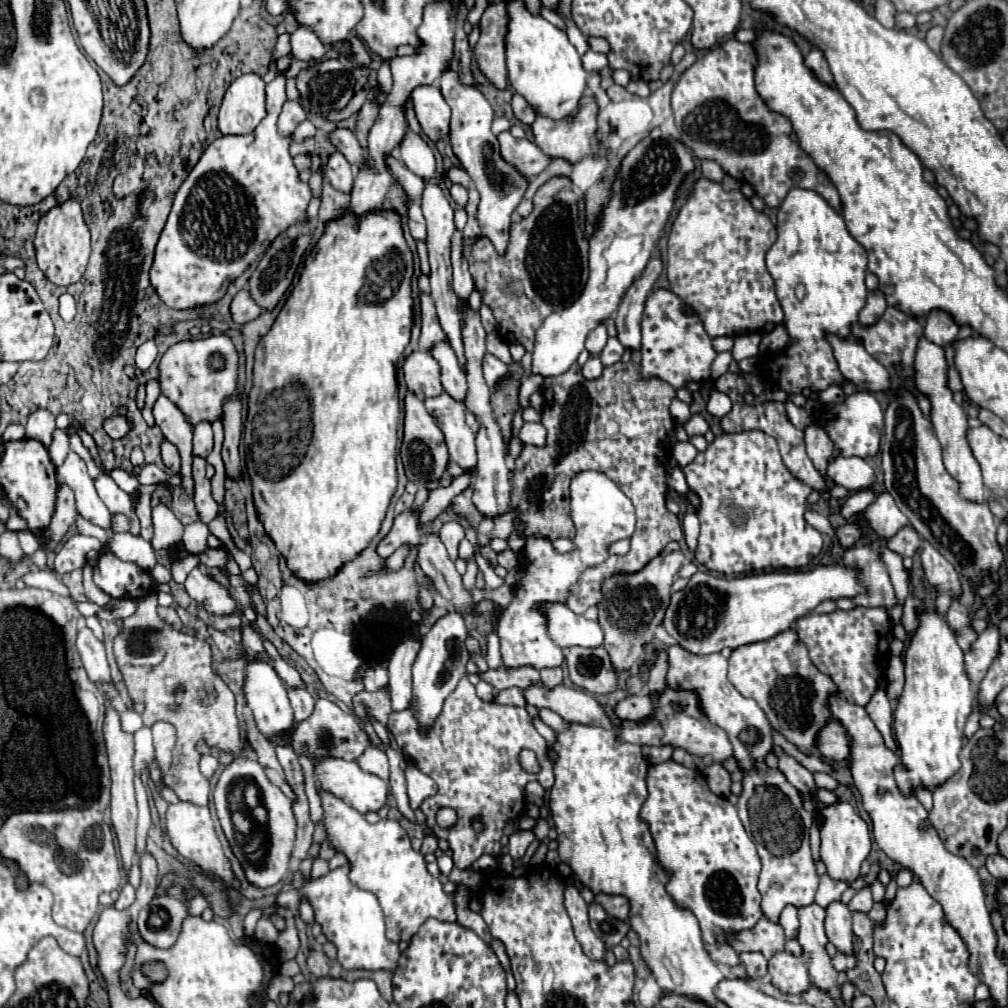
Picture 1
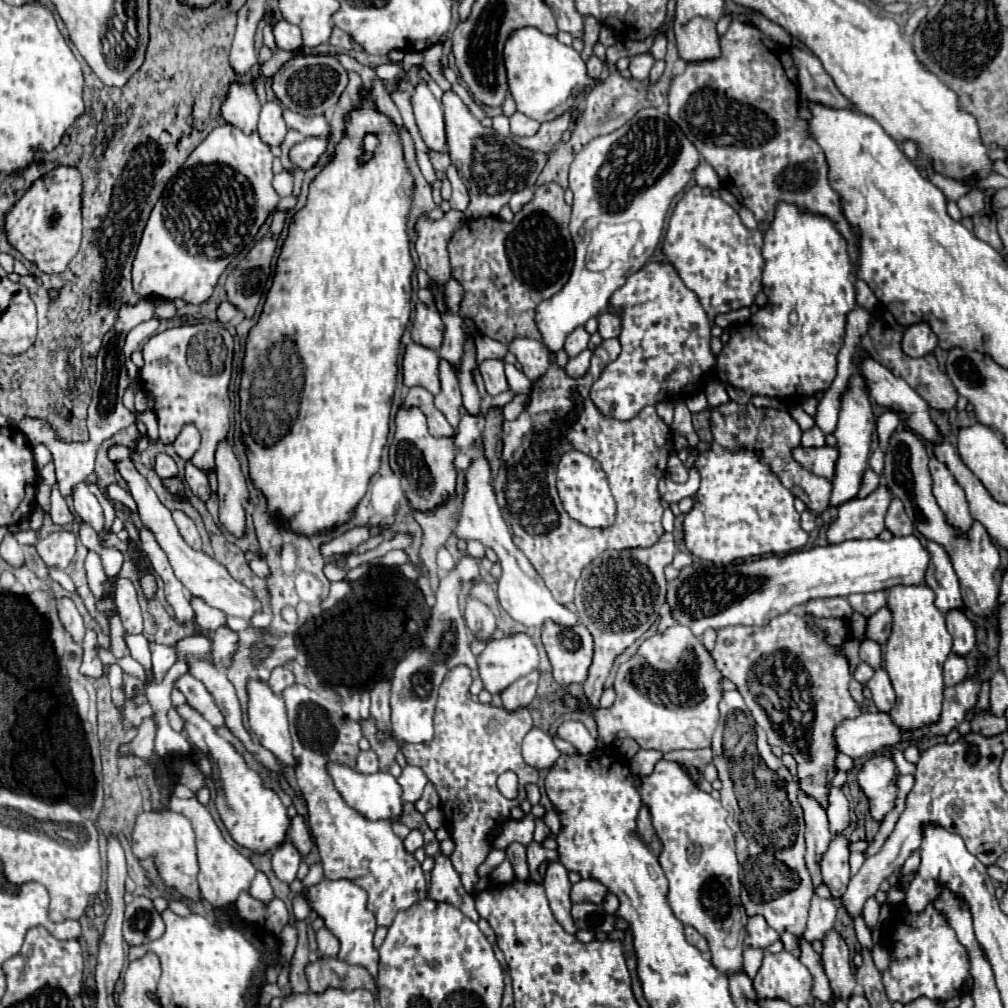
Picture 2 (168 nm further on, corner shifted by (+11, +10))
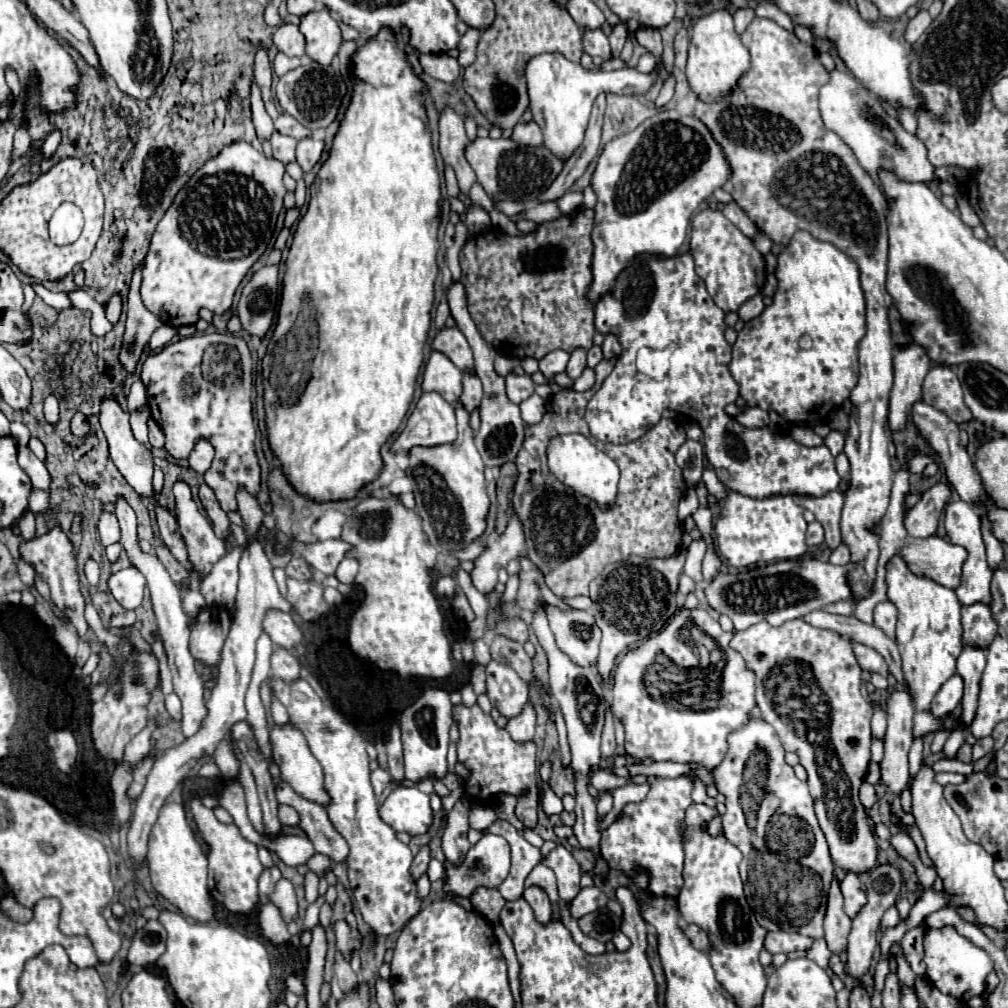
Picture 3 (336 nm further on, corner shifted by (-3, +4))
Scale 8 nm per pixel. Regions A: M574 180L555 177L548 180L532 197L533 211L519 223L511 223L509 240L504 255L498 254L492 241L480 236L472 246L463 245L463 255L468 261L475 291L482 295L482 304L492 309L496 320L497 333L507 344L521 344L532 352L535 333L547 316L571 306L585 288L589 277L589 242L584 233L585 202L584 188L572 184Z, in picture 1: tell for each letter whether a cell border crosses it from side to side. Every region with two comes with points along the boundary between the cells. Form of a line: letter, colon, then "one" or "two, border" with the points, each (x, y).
A: one

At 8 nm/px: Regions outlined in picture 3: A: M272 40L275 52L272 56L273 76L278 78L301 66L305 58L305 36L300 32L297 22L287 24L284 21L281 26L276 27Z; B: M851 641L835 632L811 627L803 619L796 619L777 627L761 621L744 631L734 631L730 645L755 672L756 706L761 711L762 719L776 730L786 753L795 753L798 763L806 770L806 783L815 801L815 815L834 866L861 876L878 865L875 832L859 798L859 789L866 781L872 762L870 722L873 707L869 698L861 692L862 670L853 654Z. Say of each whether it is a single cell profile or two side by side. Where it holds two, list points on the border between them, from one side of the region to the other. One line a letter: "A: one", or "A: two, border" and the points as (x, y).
A: two, border (275, 50), (289, 55), (302, 58)
B: one

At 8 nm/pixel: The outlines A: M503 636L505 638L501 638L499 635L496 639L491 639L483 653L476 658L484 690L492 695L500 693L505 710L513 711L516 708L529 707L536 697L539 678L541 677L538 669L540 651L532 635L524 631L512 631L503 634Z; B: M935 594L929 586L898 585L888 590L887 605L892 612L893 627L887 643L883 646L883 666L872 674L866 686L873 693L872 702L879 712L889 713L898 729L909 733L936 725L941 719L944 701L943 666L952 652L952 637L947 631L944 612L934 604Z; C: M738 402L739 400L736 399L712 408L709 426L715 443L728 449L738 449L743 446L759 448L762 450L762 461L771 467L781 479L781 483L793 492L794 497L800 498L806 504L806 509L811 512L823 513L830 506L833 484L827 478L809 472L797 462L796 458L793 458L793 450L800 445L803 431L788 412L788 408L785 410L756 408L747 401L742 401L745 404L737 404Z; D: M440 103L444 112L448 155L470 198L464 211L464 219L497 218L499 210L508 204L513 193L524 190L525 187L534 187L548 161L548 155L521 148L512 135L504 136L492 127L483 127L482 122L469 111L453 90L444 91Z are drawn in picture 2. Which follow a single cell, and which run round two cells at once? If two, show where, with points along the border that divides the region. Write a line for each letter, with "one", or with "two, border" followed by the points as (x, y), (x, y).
A: two, border (537, 669), (535, 668), (519, 677), (499, 692)
B: two, border (883, 665), (895, 694), (894, 704), (887, 712)
C: one
D: one

